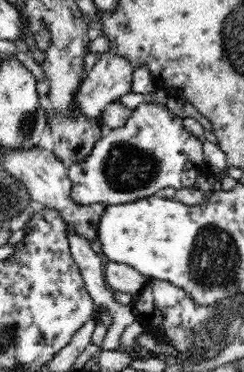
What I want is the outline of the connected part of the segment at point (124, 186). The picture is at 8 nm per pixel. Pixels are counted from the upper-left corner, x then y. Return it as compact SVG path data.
M141 103L132 110L125 126L115 129L106 129L103 138L93 148L90 156L83 162L74 163L69 168L71 179L71 199L75 203L107 203L109 205L127 204L148 196L160 194L163 188L191 188L195 180L205 172L203 141L189 133L183 127L182 118L171 113L166 105L157 103Z

